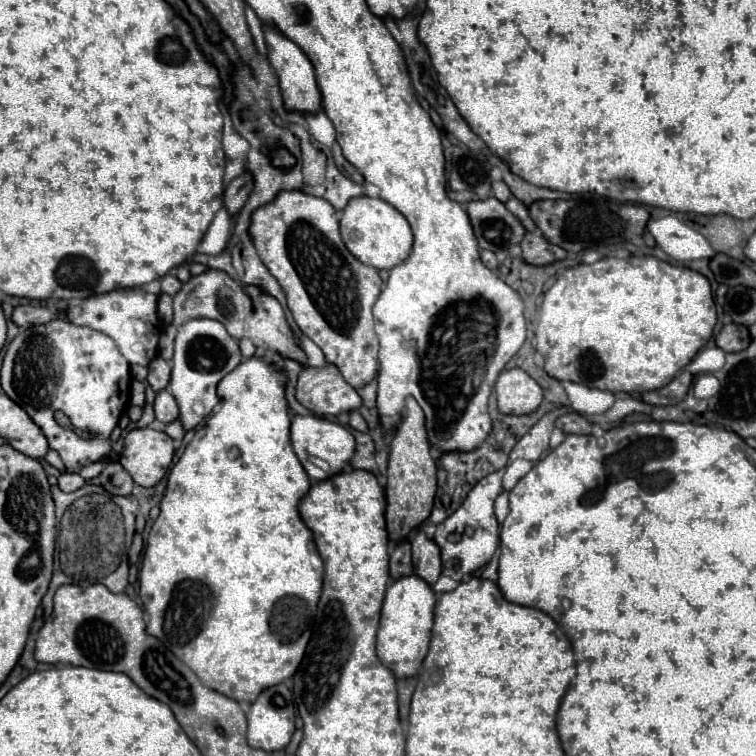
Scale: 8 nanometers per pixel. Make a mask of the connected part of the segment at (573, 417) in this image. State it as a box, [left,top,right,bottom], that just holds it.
[556,412,592,434]

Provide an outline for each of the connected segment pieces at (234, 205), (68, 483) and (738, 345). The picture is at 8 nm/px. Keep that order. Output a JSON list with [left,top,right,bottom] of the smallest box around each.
[[224,174,252,216],[58,472,86,492],[716,324,750,352]]

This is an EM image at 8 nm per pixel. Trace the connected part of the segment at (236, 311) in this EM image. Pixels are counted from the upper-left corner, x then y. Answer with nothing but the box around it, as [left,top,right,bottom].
[158,270,254,360]

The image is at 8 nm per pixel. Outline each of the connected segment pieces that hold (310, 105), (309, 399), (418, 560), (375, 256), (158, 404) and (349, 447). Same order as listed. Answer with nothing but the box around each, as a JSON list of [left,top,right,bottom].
[[264,26,322,114],[296,364,362,416],[412,530,442,586],[340,196,412,270],[154,390,180,424],[290,414,354,482]]

